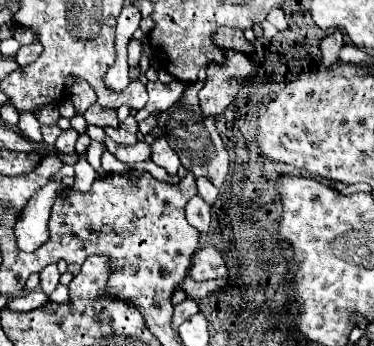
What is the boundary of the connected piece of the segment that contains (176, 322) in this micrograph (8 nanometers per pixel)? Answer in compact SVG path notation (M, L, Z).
M186 298L186 300L180 302L180 304L176 304L176 306L174 306L174 316L172 316L172 328L178 330L178 326L180 326L184 320L188 320L190 316L194 316L196 312L198 312L198 306L196 306L196 302L190 300L190 298Z

